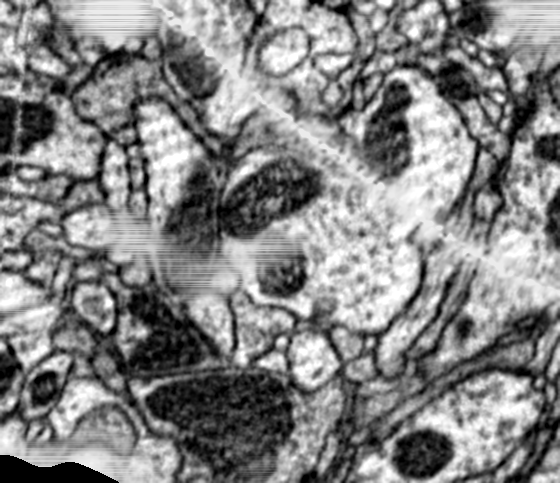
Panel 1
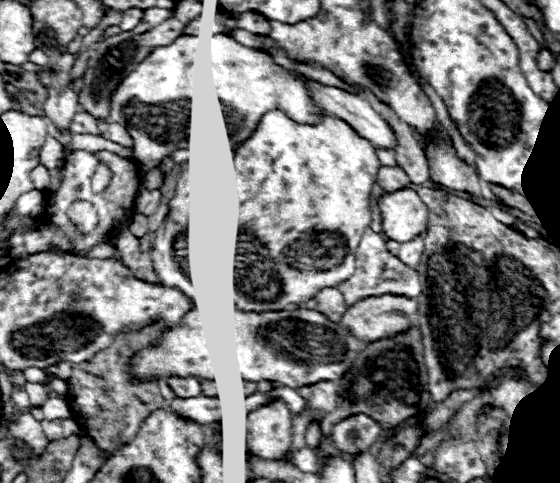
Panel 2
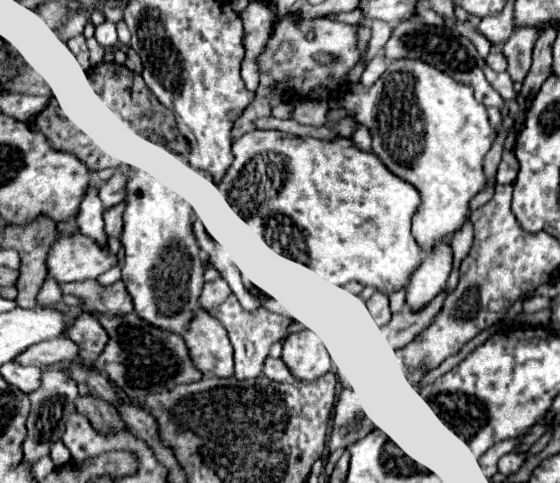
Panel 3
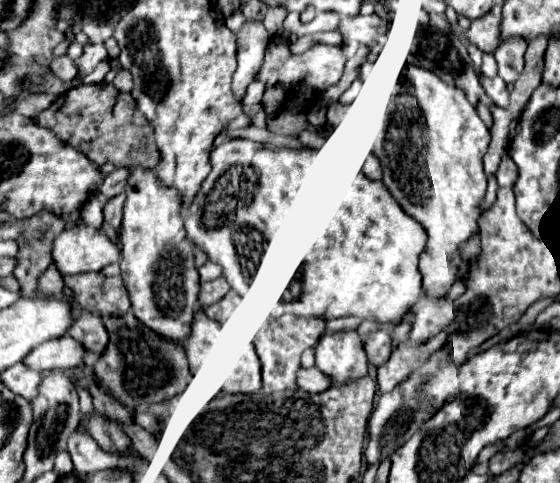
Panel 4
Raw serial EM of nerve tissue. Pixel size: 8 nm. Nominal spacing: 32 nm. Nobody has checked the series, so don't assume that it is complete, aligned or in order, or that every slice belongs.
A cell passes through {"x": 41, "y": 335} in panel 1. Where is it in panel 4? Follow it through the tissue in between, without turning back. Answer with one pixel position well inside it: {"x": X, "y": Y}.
{"x": 23, "y": 381}

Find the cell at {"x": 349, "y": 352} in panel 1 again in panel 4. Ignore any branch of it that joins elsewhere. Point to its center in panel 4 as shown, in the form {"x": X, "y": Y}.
{"x": 378, "y": 347}

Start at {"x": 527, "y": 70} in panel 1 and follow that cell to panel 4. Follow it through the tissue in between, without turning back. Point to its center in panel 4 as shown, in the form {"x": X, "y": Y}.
{"x": 511, "y": 55}

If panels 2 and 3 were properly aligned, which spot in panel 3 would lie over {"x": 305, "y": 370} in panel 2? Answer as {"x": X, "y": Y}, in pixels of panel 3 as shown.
{"x": 140, "y": 281}

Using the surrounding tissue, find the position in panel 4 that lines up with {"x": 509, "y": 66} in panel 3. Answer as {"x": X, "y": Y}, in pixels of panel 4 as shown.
{"x": 501, "y": 69}

